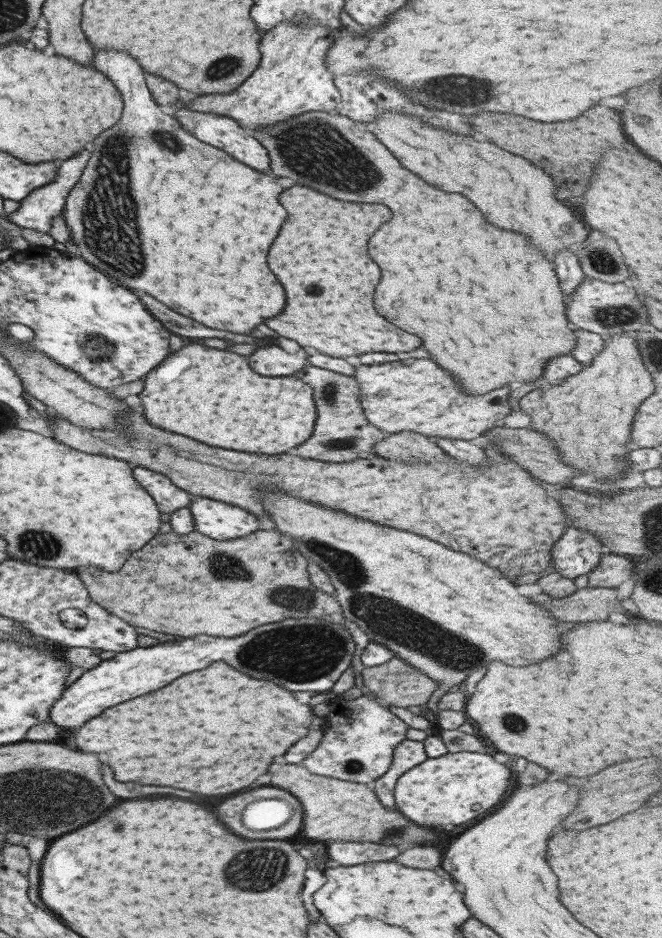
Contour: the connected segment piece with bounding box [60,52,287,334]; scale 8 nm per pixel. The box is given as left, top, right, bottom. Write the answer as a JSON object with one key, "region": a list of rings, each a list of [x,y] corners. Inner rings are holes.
{"region":[[[95,52],[93,68],[97,72],[103,72],[113,82],[113,86],[119,91],[123,107],[120,119],[111,128],[99,133],[95,142],[93,142],[95,148],[91,152],[89,164],[85,166],[85,170],[83,170],[80,179],[68,192],[62,213],[60,214],[67,229],[71,232],[71,242],[79,248],[79,256],[87,264],[91,264],[93,268],[97,268],[103,274],[107,274],[111,280],[119,282],[121,286],[135,288],[135,290],[143,290],[145,294],[153,296],[155,300],[159,300],[161,304],[165,304],[167,308],[175,310],[177,314],[187,316],[187,318],[191,318],[191,320],[195,320],[195,322],[199,322],[199,324],[203,324],[207,328],[217,328],[217,330],[247,334],[251,328],[255,328],[257,324],[261,324],[265,318],[277,316],[281,312],[283,304],[285,304],[285,296],[283,296],[281,284],[267,270],[265,256],[267,256],[269,244],[277,236],[275,232],[281,228],[281,224],[283,224],[283,220],[287,216],[285,210],[277,202],[277,194],[283,188],[277,186],[277,180],[275,178],[269,178],[265,174],[259,174],[257,170],[245,166],[242,162],[239,164],[238,160],[231,158],[226,152],[197,140],[191,133],[183,129],[167,109],[161,108],[152,99],[148,88],[145,86],[145,82],[143,82],[143,70],[139,66],[135,66],[135,60],[131,60],[127,54],[121,54],[121,52]],[[157,152],[167,152],[169,158],[167,160],[163,160],[163,158],[159,160],[157,158],[159,156]]]}

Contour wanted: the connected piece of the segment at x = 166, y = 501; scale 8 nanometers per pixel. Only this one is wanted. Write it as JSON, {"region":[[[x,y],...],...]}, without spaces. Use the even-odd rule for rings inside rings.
{"region":[[[133,468],[133,478],[153,498],[160,513],[169,514],[178,508],[185,508],[191,500],[187,492],[175,488],[165,476],[157,472],[145,468]]]}

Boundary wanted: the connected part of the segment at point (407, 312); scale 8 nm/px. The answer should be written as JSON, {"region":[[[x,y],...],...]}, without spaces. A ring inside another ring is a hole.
{"region":[[[340,111],[307,112],[270,124],[270,126],[266,126],[261,130],[253,130],[251,136],[258,140],[259,144],[262,144],[267,151],[270,160],[269,169],[275,176],[285,176],[285,178],[297,176],[301,180],[299,184],[305,184],[305,186],[309,186],[309,188],[313,188],[313,190],[317,190],[321,194],[327,194],[331,198],[349,200],[349,202],[371,202],[371,204],[375,202],[375,204],[383,204],[383,206],[387,206],[391,210],[391,214],[393,214],[393,228],[391,230],[377,230],[367,242],[369,258],[375,264],[379,264],[379,270],[381,270],[381,280],[379,280],[379,284],[375,288],[375,294],[373,294],[375,312],[379,312],[379,316],[383,316],[387,322],[395,324],[397,328],[401,328],[401,330],[405,330],[405,332],[409,332],[413,336],[419,336],[423,346],[429,352],[429,358],[439,368],[443,368],[445,372],[455,376],[465,394],[487,394],[487,392],[491,392],[495,388],[501,388],[501,386],[513,382],[513,380],[515,382],[531,382],[531,380],[541,376],[541,372],[543,372],[543,368],[545,368],[549,358],[570,354],[574,349],[576,343],[574,328],[565,320],[563,302],[561,302],[563,294],[561,294],[561,290],[557,286],[557,278],[555,278],[553,266],[547,260],[543,260],[543,256],[537,250],[529,248],[523,236],[513,234],[513,232],[503,232],[503,230],[487,224],[485,218],[481,216],[481,212],[471,202],[467,202],[463,196],[441,192],[441,190],[425,184],[423,180],[419,180],[415,174],[411,174],[405,168],[401,168],[401,164],[391,156],[391,152],[373,136],[370,125],[354,122],[354,120],[346,116],[341,116]],[[337,152],[339,152],[339,160],[333,158]]]}

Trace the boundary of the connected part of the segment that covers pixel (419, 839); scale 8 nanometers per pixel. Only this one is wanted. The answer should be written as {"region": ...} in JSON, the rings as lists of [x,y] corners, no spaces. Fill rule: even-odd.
{"region":[[[271,764],[269,784],[287,790],[303,808],[303,836],[311,840],[343,840],[343,842],[375,842],[375,844],[431,844],[433,830],[407,822],[399,812],[389,812],[377,802],[375,793],[366,784],[311,774],[295,764]],[[395,832],[395,834],[393,834]]]}

